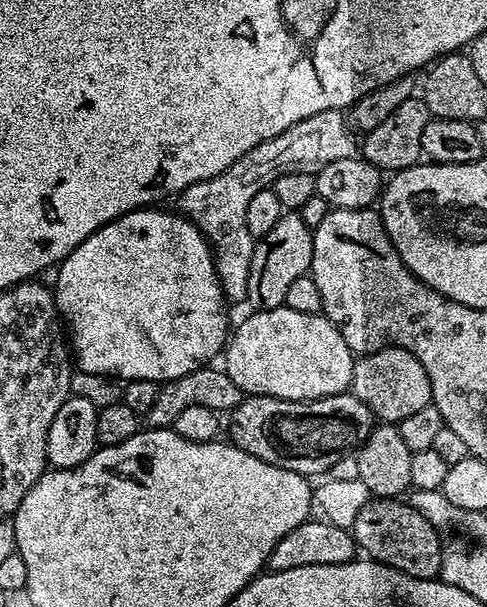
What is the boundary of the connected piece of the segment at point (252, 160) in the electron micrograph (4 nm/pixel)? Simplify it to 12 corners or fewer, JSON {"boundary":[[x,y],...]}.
{"boundary":[[344,111],[317,112],[177,195],[228,303],[257,241],[249,200],[289,172],[356,157]]}

